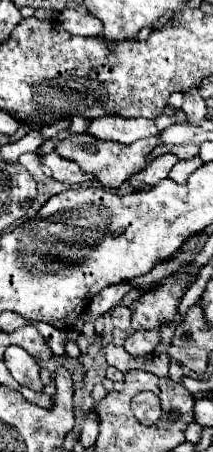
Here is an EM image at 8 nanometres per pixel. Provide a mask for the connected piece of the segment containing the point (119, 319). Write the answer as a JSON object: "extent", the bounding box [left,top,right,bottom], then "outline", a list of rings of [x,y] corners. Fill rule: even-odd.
{"extent":[111,307,131,331],"outline":[[[115,307],[113,311],[111,311],[111,321],[113,321],[113,325],[117,327],[117,329],[121,329],[121,331],[127,331],[129,329],[129,323],[131,323],[131,309],[129,307]]]}

